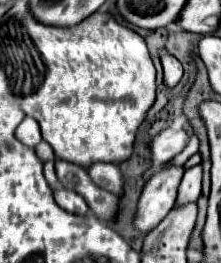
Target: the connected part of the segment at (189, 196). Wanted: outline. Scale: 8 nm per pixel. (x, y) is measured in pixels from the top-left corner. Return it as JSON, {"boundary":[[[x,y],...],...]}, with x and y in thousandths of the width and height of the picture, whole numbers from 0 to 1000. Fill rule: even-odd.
{"boundary":[[[910,624],[837,646],[837,669],[828,669],[819,707],[810,707],[801,776],[882,768],[900,753],[900,738],[910,738],[910,669],[919,669],[919,631]]]}

